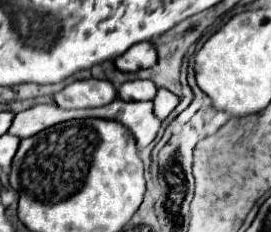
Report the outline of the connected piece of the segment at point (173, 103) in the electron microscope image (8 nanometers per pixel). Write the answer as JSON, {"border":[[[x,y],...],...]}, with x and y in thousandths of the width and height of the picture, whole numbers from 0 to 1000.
{"border":[[[587,384],[579,409],[572,409],[572,427],[565,427],[565,444],[572,444],[579,504],[609,513],[661,453],[661,418],[646,401],[616,392],[616,384]]]}

